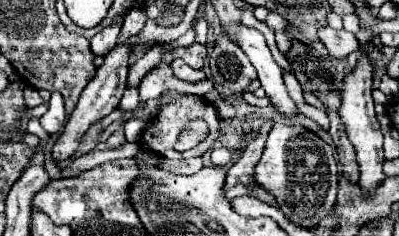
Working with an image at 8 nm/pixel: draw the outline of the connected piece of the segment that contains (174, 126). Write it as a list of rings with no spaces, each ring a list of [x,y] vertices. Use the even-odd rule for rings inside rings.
[[[165,93],[161,99],[163,99],[163,107],[159,109],[157,119],[155,119],[151,125],[147,125],[145,133],[141,135],[141,139],[139,139],[141,145],[143,145],[145,149],[157,151],[159,155],[163,155],[163,157],[171,157],[171,159],[201,157],[207,149],[211,149],[213,141],[215,141],[217,135],[219,135],[219,117],[217,117],[217,111],[215,111],[213,103],[203,101],[203,99],[199,99],[199,97],[183,97],[183,95],[179,95],[179,93]],[[195,119],[203,119],[203,121],[209,125],[209,135],[207,135],[197,147],[193,147],[193,149],[189,149],[189,151],[183,151],[183,153],[175,151],[175,143],[177,143],[177,139],[179,139],[183,127],[185,127],[187,123],[195,121]]]

